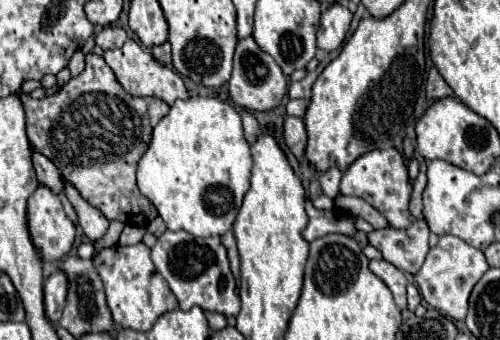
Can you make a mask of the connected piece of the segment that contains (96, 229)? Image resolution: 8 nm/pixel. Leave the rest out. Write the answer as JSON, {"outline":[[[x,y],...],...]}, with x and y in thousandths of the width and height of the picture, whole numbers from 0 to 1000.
{"outline":[[[132,529],[128,535],[128,571],[140,588],[140,600],[148,606],[152,629],[156,629],[156,659],[164,665],[168,688],[180,700],[180,712],[196,712],[212,676],[216,676],[216,647],[208,641],[208,629],[192,612],[184,612],[156,565],[148,547],[140,547]]]}

